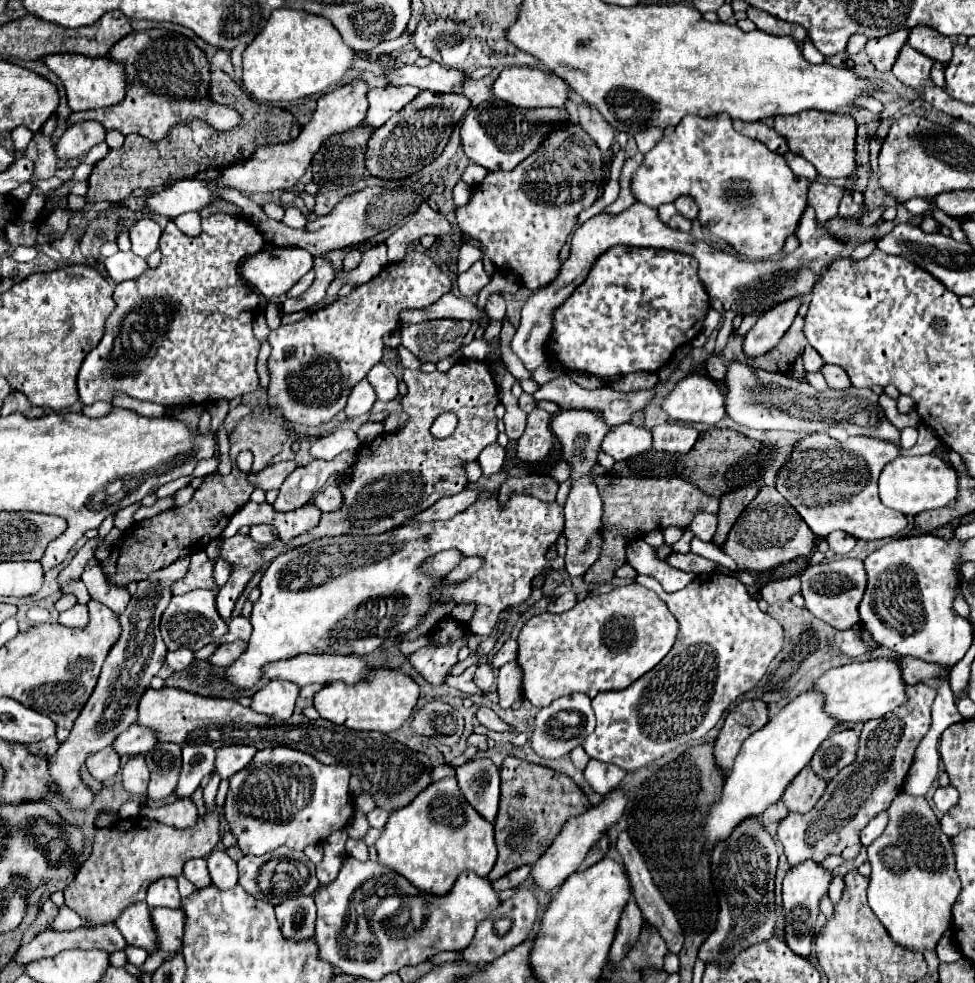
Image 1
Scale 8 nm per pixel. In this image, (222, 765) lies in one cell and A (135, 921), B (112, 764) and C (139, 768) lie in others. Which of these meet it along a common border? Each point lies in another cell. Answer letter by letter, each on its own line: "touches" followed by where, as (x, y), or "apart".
A: apart
B: apart
C: apart

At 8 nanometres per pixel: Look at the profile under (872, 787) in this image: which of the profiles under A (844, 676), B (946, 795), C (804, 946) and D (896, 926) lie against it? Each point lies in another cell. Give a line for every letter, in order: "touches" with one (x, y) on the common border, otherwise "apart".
A: touches (892, 709)
B: apart
C: touches (805, 860)
D: touches (893, 800)

